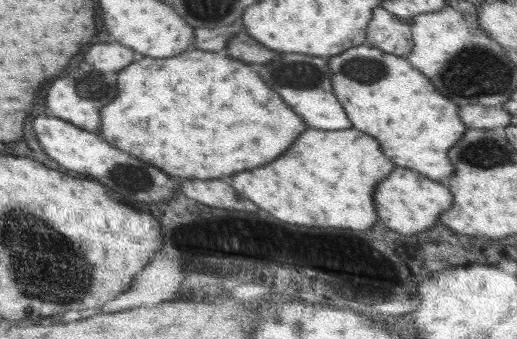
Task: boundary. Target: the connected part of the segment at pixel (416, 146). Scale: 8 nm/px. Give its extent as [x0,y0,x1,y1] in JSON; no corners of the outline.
[330,43,468,181]

